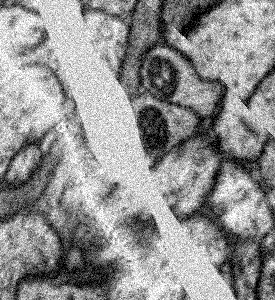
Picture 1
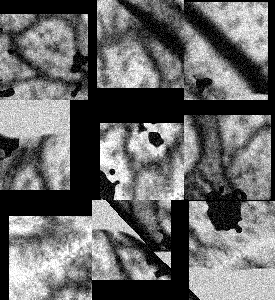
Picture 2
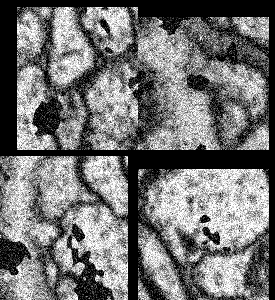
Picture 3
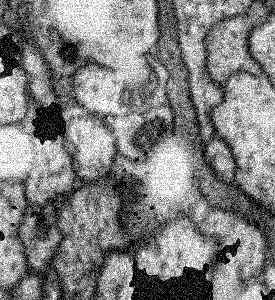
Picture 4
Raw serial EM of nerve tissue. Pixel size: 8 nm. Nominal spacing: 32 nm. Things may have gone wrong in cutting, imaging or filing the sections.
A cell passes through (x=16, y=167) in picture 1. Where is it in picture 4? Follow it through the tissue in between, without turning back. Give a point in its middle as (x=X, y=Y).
(x=219, y=156)

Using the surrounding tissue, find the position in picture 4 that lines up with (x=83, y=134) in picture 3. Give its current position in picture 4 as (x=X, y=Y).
(x=50, y=256)

